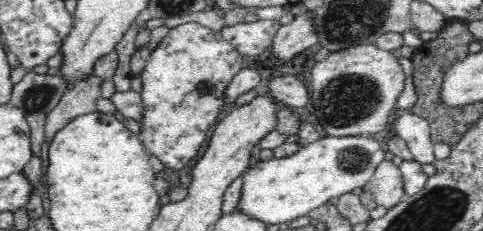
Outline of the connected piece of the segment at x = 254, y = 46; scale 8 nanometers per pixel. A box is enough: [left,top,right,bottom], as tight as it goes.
[220,19,280,56]

